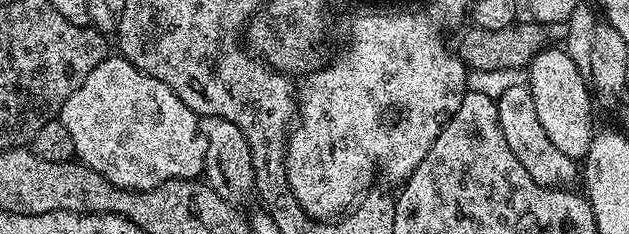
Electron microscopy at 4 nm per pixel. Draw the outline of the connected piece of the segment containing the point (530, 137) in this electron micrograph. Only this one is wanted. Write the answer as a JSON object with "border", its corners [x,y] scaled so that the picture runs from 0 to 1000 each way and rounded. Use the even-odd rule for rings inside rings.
{"border":[[[819,363],[819,380],[806,380],[800,415],[790,427],[793,466],[793,534],[800,551],[800,585],[806,585],[806,620],[819,671],[825,671],[825,705],[857,774],[865,799],[909,803],[911,782],[921,765],[919,684],[901,671],[870,585],[863,530],[851,483],[851,415],[844,415],[841,376],[836,363]]]}

